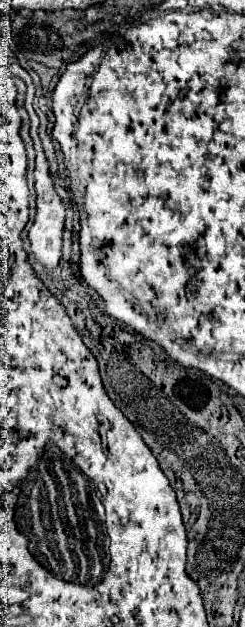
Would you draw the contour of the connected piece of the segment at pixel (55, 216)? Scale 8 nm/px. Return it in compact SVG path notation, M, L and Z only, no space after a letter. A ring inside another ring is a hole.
M18 67L18 71L22 73L22 79L26 83L26 91L28 91L28 97L26 97L26 111L30 115L30 135L34 139L34 149L36 149L36 169L34 169L34 179L36 179L36 217L34 217L34 223L28 231L28 237L30 237L30 247L32 247L32 253L36 255L36 259L46 265L46 267L56 267L58 261L60 261L60 249L62 249L62 231L64 231L64 217L66 217L66 209L62 205L62 199L60 195L56 193L54 189L54 181L52 181L52 175L50 175L50 165L48 165L48 159L44 155L44 149L42 149L42 141L38 137L38 115L34 113L32 109L32 99L34 99L34 83L30 79L30 75L26 71L22 71Z

